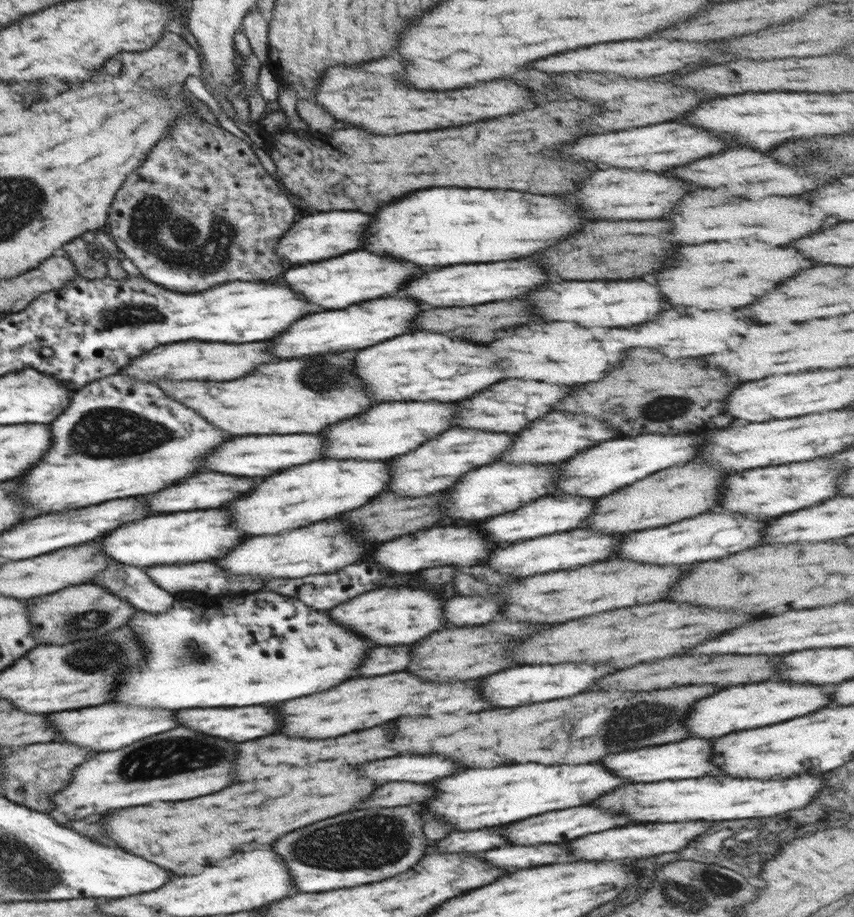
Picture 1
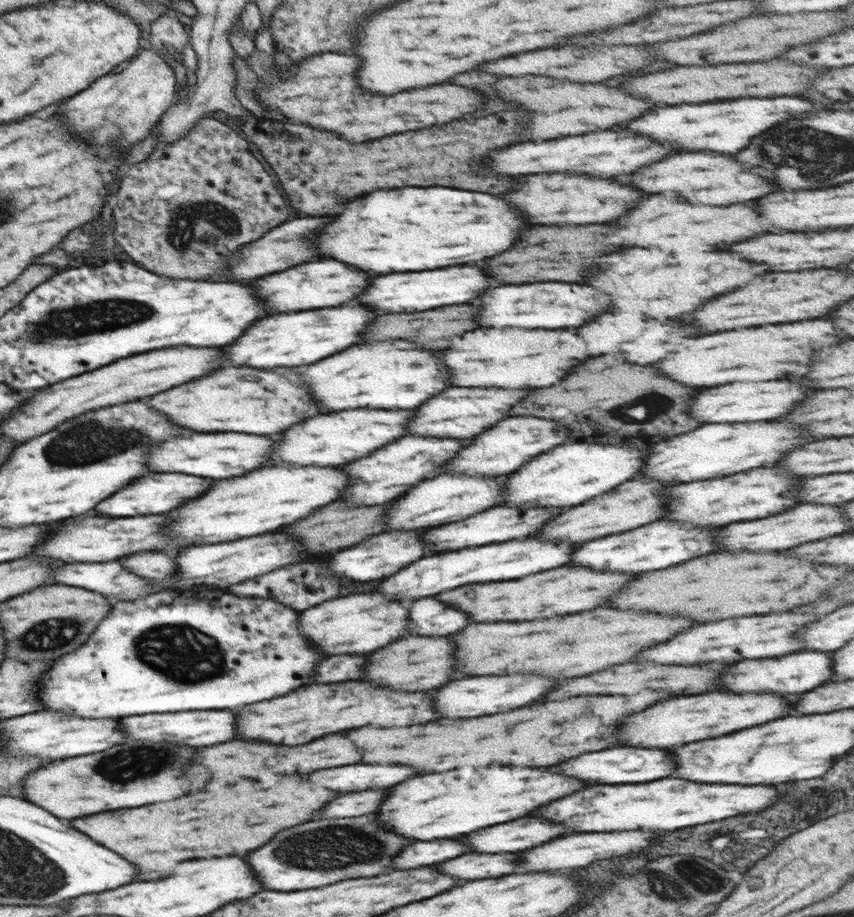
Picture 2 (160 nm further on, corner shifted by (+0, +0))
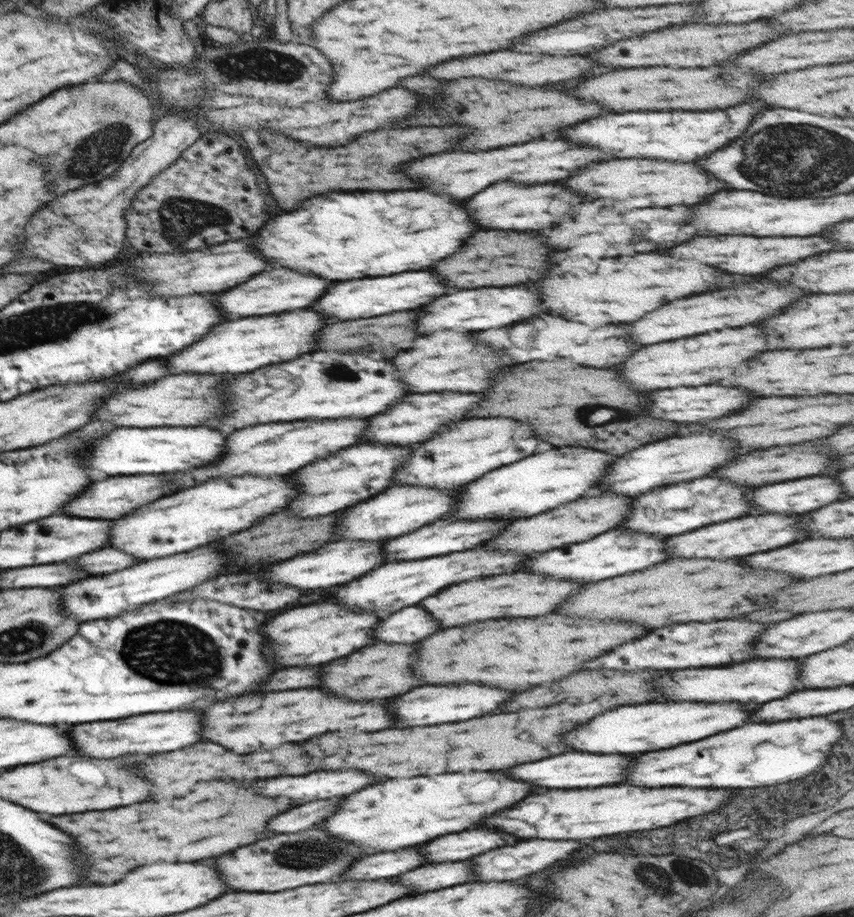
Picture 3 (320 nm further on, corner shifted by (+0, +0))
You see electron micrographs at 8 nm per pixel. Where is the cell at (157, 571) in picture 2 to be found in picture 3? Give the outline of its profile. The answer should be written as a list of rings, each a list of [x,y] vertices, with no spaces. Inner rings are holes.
[[[104,548],[104,550],[94,550],[88,554],[82,554],[82,558],[76,558],[72,564],[76,564],[82,570],[92,575],[108,574],[119,571],[133,564],[139,563],[139,558],[130,558],[128,554],[114,550],[114,548]]]

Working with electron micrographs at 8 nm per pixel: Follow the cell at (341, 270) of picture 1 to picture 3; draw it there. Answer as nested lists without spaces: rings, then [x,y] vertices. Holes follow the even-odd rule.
[[[276,268],[272,272],[260,272],[254,278],[224,290],[218,294],[218,308],[224,312],[224,316],[266,316],[266,314],[280,314],[296,308],[306,308],[320,298],[320,294],[330,286],[332,282],[324,282],[322,278],[316,278],[312,274],[298,274],[292,270]]]

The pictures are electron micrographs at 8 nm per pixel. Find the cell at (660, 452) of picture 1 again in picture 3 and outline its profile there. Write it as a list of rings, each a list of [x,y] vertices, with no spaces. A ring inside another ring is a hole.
[[[558,448],[558,450],[550,450],[544,454],[534,454],[530,458],[518,460],[516,464],[492,470],[488,474],[484,474],[482,478],[466,484],[460,490],[460,500],[456,504],[456,508],[450,512],[450,516],[458,518],[458,520],[488,520],[488,518],[522,518],[522,516],[536,516],[540,512],[558,508],[560,504],[572,502],[580,496],[584,496],[590,488],[596,486],[596,482],[600,482],[602,474],[606,474],[606,466],[608,460],[602,458],[602,452],[598,450],[590,450],[590,448]]]

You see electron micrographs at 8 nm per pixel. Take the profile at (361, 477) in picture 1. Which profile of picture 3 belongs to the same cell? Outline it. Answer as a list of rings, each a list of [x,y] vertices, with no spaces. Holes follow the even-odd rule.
[[[290,476],[214,478],[200,486],[150,502],[114,520],[108,548],[118,548],[144,561],[188,552],[210,544],[216,538],[250,528],[266,514],[282,510],[292,498],[296,498],[296,484],[292,484]]]

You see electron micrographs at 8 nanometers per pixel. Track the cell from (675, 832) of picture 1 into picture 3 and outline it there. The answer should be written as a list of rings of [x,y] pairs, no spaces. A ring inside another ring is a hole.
[[[532,840],[532,842],[520,842],[516,846],[502,846],[502,848],[494,848],[488,850],[484,854],[478,854],[474,858],[470,858],[472,870],[476,874],[478,880],[516,880],[522,876],[528,876],[532,872],[540,872],[544,868],[550,868],[554,864],[560,864],[564,860],[568,860],[576,850],[580,850],[582,844],[580,842],[552,842],[552,840]]]

